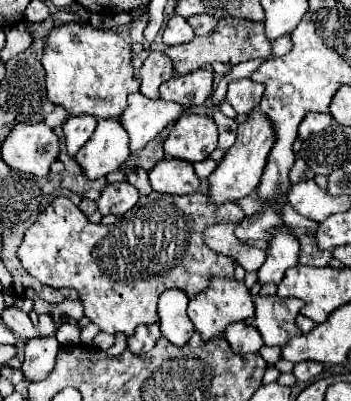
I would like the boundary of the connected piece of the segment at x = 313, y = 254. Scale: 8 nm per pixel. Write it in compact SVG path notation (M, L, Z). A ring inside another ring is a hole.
M298 235L300 243L300 253L298 253L298 263L300 265L314 265L314 267L326 267L332 259L330 251L320 251L316 247L316 239L312 235Z

